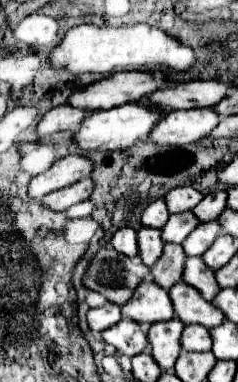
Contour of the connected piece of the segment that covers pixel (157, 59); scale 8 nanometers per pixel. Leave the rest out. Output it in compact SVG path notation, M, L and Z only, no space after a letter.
M82 23L66 31L64 39L48 55L52 69L66 69L70 73L112 73L122 67L146 69L146 67L168 67L172 71L188 71L198 59L192 47L180 43L166 31L136 23L126 27L96 27L92 23Z

